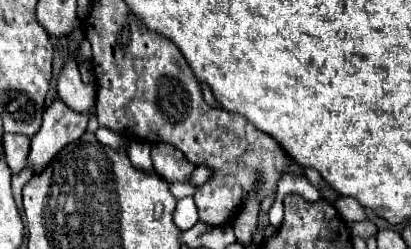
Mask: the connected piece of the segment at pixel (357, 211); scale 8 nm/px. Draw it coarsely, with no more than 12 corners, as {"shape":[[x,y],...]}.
{"shape":[[342,196],[336,208],[346,222],[366,220],[356,198]]}

